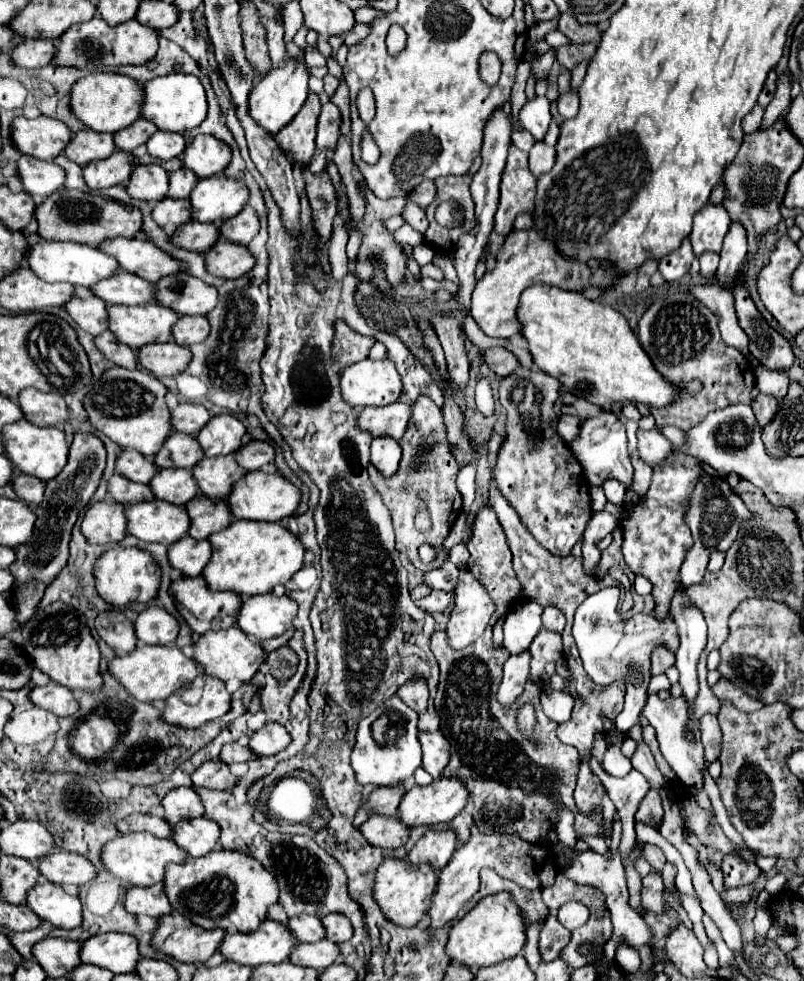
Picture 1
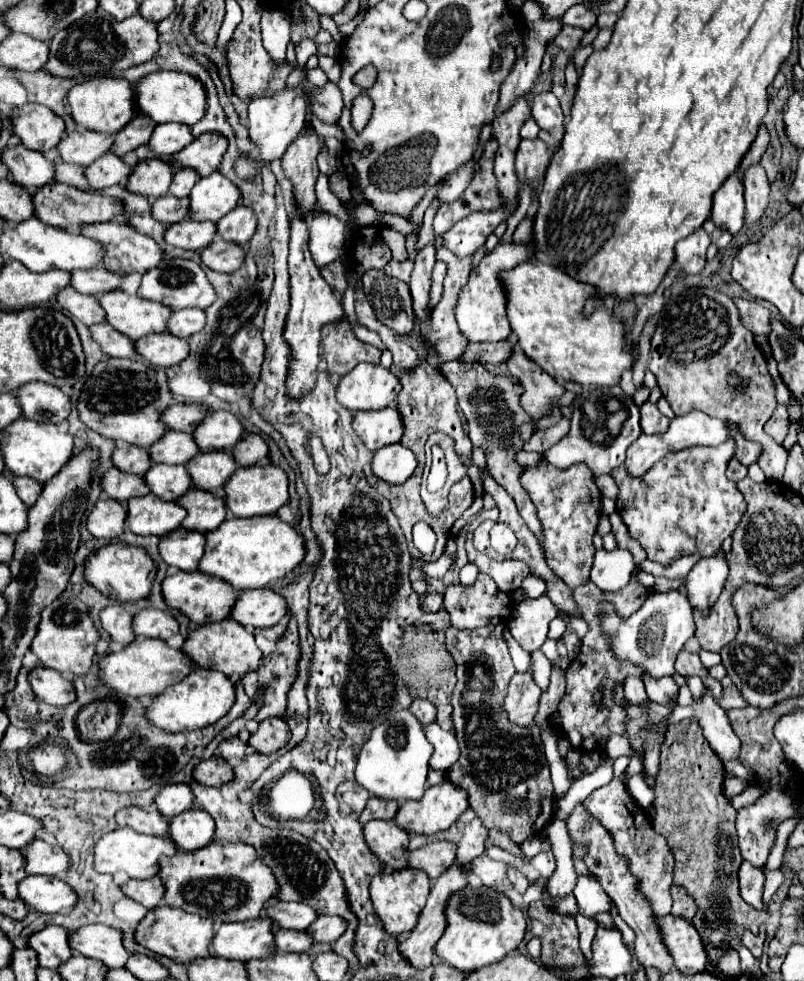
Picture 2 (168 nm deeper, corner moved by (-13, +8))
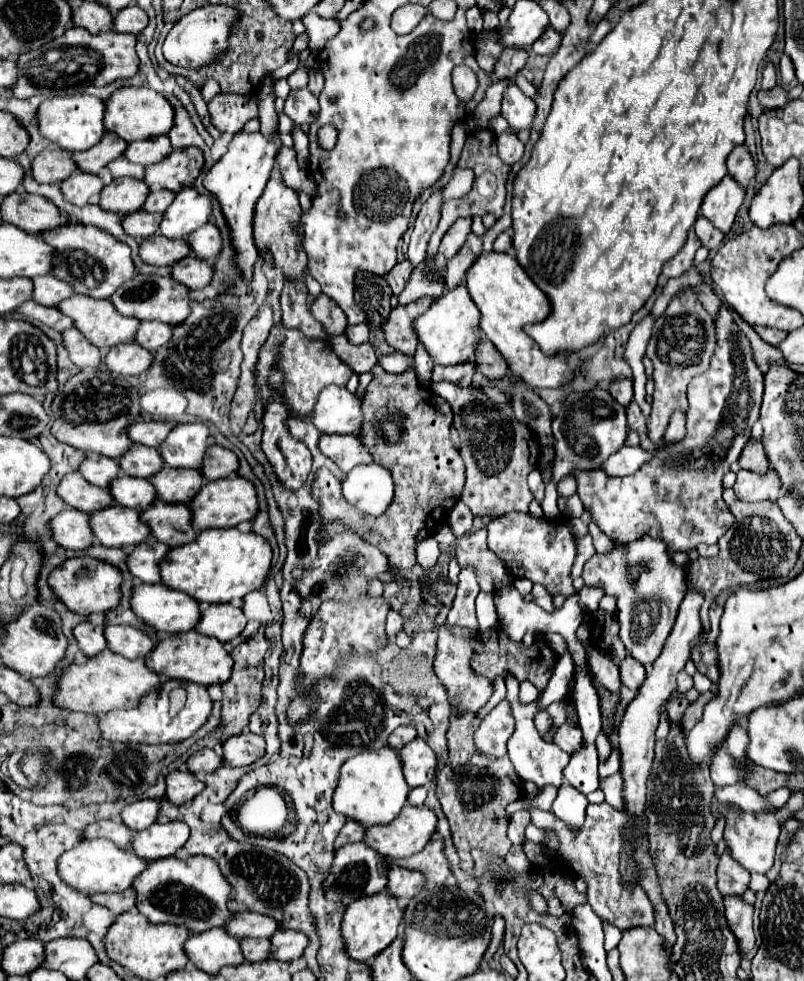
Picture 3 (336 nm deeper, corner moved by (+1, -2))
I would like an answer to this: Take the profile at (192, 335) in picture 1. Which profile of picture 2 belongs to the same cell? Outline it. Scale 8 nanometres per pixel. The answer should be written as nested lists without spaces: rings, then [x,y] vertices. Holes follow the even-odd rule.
[[[196,308],[174,310],[168,318],[168,332],[178,338],[190,338],[204,328],[204,312]]]

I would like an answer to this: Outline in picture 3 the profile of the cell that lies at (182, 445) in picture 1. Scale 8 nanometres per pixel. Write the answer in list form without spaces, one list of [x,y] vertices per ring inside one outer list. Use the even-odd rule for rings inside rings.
[[[134,444],[122,458],[120,458],[120,468],[128,476],[138,476],[138,478],[150,478],[154,472],[160,472],[162,468],[162,458],[158,456],[156,448],[148,448],[142,444]]]

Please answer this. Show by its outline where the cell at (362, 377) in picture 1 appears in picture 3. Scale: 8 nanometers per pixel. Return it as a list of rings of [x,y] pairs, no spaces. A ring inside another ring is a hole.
[[[326,386],[314,406],[312,422],[324,434],[352,434],[362,426],[362,402],[344,386]]]

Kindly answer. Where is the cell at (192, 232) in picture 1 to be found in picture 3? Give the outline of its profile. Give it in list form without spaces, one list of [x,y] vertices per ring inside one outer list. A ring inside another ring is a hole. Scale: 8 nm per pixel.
[[[162,234],[148,236],[140,244],[140,258],[154,266],[170,266],[172,262],[182,260],[186,254],[190,254],[186,240],[166,240]]]

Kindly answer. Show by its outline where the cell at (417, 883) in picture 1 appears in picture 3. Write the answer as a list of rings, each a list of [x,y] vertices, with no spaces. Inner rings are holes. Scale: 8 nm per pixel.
[[[382,890],[378,896],[362,896],[354,900],[346,908],[344,920],[342,920],[342,938],[346,942],[346,950],[354,960],[370,962],[378,952],[382,952],[398,934],[398,926],[402,922],[402,908],[398,908],[396,898],[390,896],[390,892]]]

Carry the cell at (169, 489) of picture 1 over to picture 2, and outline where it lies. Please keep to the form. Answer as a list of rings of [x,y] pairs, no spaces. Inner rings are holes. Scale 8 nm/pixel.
[[[150,466],[144,482],[160,500],[178,500],[192,484],[184,466]]]

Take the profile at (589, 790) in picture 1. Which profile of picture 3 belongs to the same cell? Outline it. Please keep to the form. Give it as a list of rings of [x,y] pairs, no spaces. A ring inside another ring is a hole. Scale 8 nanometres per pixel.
[[[528,824],[528,826],[526,826],[526,838],[532,840],[532,842],[536,842],[538,846],[546,846],[546,842],[548,842],[546,832],[540,830],[540,828],[536,828],[534,824]]]

